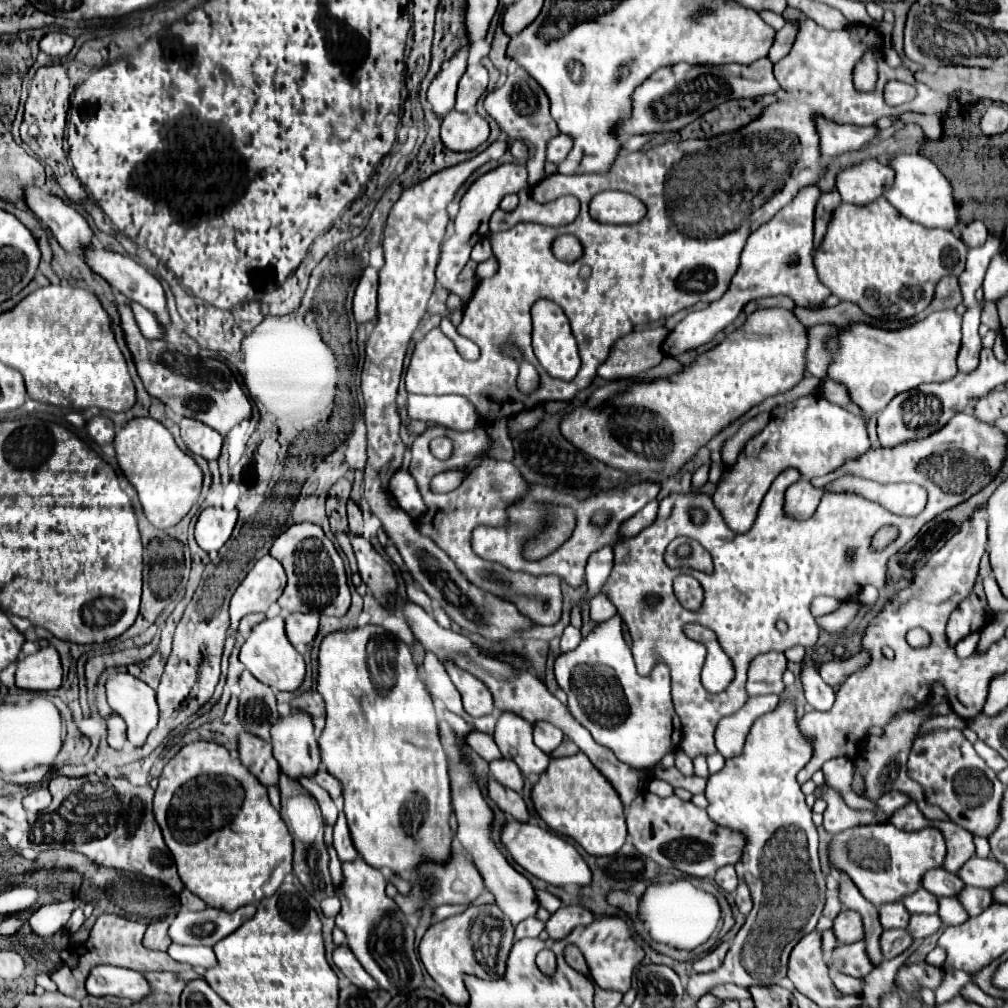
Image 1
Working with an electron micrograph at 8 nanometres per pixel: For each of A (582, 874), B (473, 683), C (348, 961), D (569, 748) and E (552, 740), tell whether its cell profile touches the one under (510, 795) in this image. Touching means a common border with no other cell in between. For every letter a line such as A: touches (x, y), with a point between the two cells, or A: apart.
A: touches (518, 819)
B: apart
C: apart
D: apart
E: apart

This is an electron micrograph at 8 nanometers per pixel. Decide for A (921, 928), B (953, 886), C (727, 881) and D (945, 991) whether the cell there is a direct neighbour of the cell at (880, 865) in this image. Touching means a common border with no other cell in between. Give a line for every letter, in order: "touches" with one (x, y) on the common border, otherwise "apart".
A: apart
B: touches (926, 872)
C: apart
D: apart

